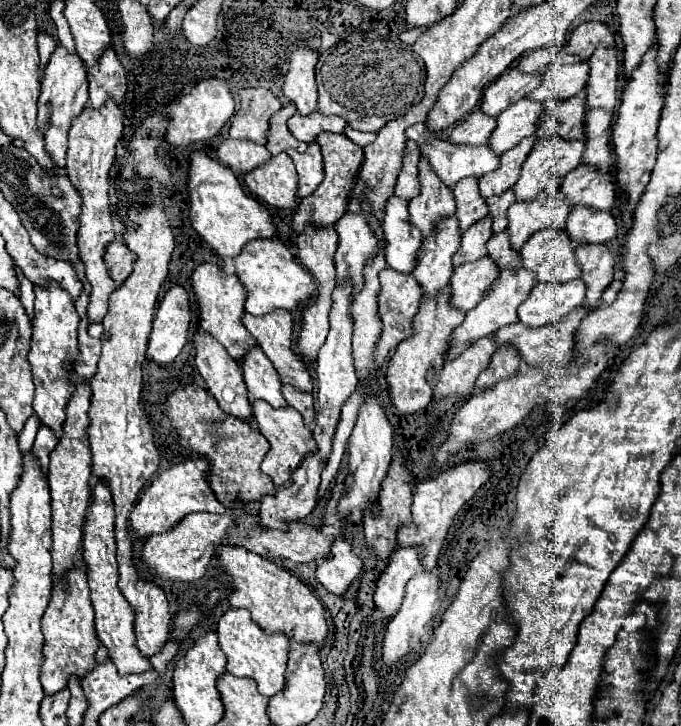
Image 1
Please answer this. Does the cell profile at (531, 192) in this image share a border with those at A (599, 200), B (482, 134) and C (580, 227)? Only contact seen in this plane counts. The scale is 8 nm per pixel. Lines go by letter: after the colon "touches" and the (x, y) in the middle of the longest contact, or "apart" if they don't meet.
A: touches (571, 170)
B: apart
C: apart

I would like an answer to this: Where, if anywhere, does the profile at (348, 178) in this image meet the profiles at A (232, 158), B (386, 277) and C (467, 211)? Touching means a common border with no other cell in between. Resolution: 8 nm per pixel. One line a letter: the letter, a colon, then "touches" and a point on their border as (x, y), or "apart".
A: apart
B: apart
C: apart

